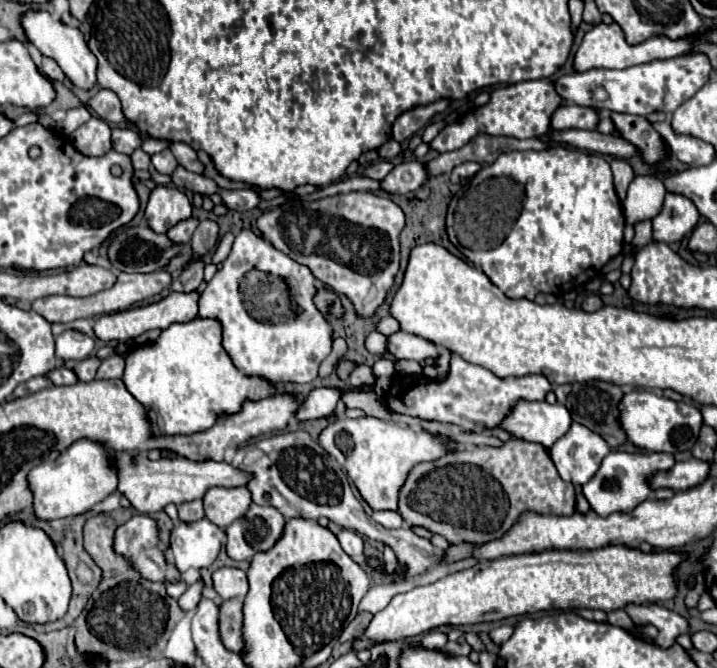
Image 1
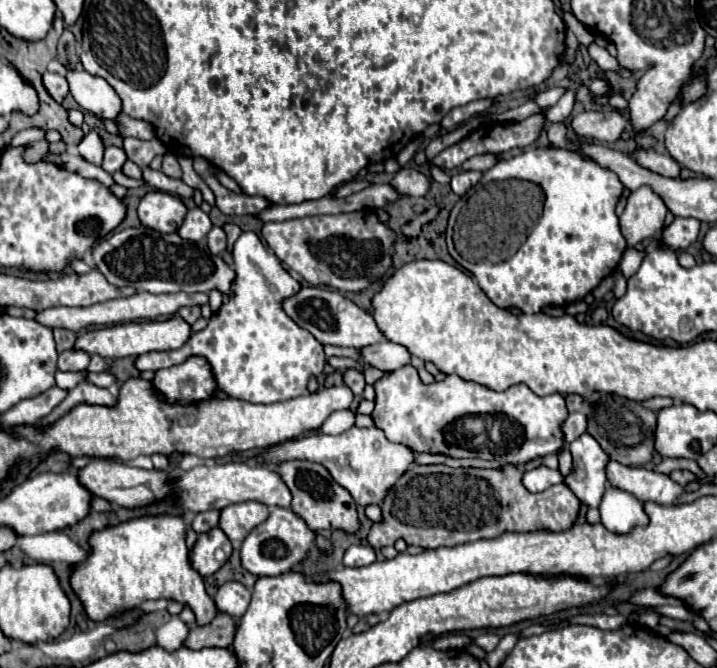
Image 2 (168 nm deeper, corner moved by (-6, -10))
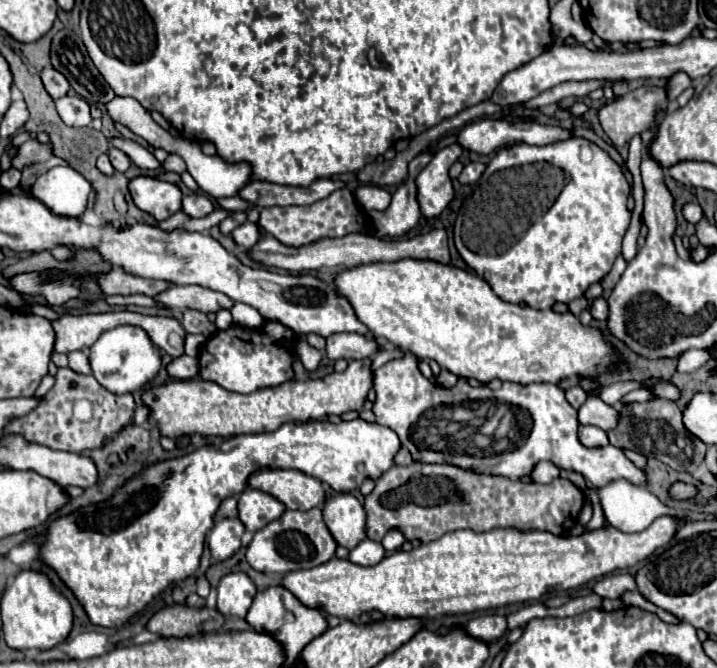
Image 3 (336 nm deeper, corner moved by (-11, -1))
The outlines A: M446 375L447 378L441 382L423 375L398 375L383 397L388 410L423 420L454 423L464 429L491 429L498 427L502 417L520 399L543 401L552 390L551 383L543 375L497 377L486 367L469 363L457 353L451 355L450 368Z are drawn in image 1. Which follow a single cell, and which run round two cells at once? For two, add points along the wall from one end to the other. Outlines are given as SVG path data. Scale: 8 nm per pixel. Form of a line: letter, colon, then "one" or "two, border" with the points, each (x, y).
A: one

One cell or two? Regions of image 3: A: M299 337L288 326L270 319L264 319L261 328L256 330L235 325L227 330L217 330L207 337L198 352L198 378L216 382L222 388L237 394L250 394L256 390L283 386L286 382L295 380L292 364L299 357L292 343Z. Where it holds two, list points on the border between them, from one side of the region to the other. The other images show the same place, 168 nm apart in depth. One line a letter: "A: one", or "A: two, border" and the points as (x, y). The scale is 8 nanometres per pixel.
A: one

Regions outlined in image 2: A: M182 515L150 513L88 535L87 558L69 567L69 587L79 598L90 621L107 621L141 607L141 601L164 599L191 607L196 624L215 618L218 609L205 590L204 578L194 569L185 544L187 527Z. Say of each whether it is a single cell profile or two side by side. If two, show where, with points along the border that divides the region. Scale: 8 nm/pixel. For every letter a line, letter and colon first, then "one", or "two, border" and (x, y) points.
A: one

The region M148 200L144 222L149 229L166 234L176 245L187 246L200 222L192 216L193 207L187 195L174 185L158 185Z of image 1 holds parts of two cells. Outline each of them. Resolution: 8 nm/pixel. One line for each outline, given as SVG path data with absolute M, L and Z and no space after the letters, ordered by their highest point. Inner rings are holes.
M158 185L152 190L148 200L144 222L155 233L167 234L180 221L191 219L192 203L174 185Z
M191 216L191 219L186 221L180 221L167 231L167 237L176 245L182 245L183 247L187 246L192 239L192 235L195 229L199 225L199 220Z

